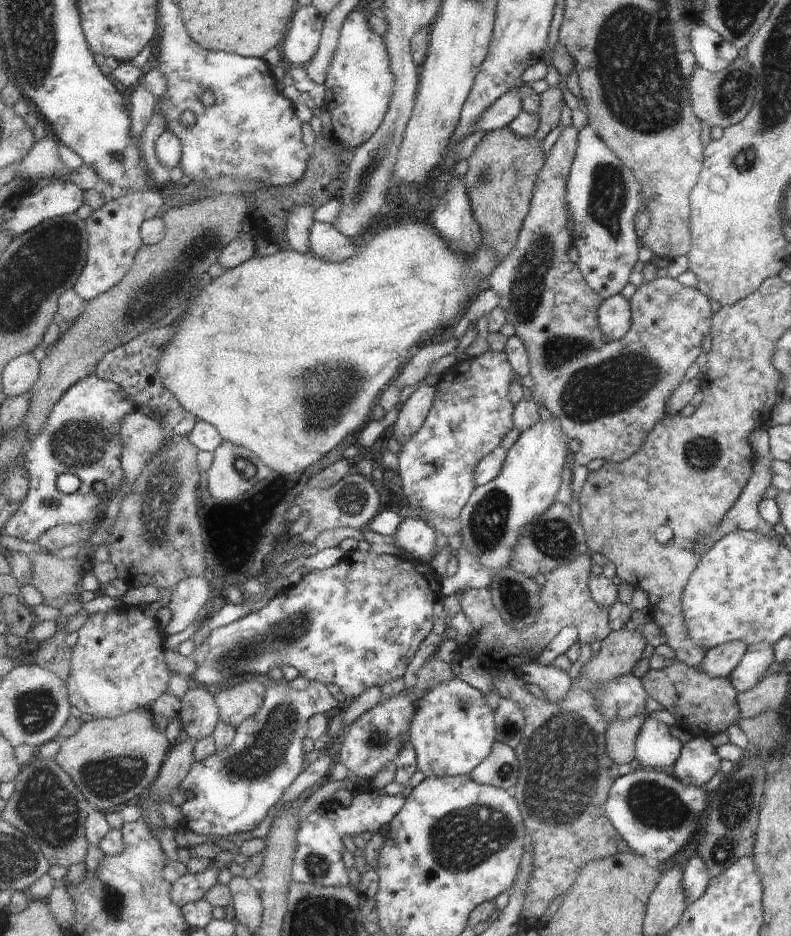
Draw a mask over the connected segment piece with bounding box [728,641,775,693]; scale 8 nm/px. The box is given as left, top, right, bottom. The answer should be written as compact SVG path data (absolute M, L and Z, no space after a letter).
M766 641L747 646L746 654L742 656L740 664L734 668L728 680L739 692L752 690L766 678L766 672L774 662L775 654L773 646Z

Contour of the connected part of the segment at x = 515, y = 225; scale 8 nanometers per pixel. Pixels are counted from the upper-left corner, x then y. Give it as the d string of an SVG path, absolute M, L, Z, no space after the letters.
M510 127L496 129L489 132L484 143L478 146L478 150L469 160L469 170L464 176L466 186L469 188L470 200L473 200L474 214L483 228L483 240L486 248L492 248L498 256L498 268L506 259L514 254L521 239L522 229L526 219L529 218L538 178L546 166L547 152L544 146L536 138L522 138Z

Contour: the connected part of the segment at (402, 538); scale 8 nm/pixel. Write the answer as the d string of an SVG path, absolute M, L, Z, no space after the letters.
M418 516L405 519L394 538L398 548L410 552L414 559L428 563L438 550L440 534L426 518Z

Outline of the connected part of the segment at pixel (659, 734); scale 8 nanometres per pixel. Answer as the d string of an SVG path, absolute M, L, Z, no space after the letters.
M658 716L646 718L637 744L637 760L641 768L672 768L681 759L685 742L676 738L670 727L658 720Z

